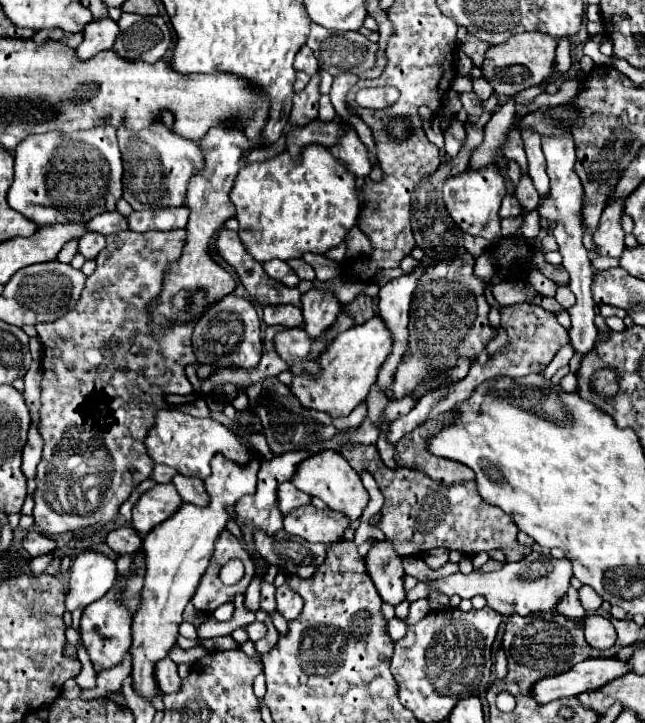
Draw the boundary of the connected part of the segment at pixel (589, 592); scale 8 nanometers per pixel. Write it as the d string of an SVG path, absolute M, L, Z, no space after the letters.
M582 586L580 588L580 602L584 604L584 608L590 612L590 610L598 610L600 604L602 604L602 598L596 596L596 592L588 586Z

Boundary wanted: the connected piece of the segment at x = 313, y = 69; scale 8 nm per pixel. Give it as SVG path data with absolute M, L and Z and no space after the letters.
M302 46L302 48L300 48L300 52L296 54L294 68L296 68L296 70L306 72L308 76L314 76L314 74L318 72L318 62L316 62L316 58L312 56L312 50L310 50L308 46Z

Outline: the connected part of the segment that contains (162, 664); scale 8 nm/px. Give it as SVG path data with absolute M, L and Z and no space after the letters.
M162 658L154 666L154 680L158 684L158 690L162 694L174 694L180 688L180 676L178 676L178 666L170 658Z

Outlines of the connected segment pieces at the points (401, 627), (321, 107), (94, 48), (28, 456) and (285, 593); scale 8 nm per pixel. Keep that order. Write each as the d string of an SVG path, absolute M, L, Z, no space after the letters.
M394 617L388 621L387 629L391 639L396 642L406 634L407 625L404 621Z
M322 96L320 102L318 102L318 116L316 116L316 120L326 120L326 122L330 122L330 120L334 120L334 118L336 118L336 112L334 112L334 108L332 108L330 96Z
M110 18L94 20L84 28L84 40L74 50L78 60L88 60L102 50L110 50L112 42L116 40L116 22Z
M30 428L28 434L28 442L22 450L22 474L26 476L26 480L32 480L36 476L36 466L40 462L40 454L42 454L42 440L40 434L36 432L36 428Z
M282 584L276 590L276 612L280 612L288 622L296 620L296 616L300 616L300 608L304 606L304 602L300 600L300 596L296 596L296 592L292 592L288 588L288 584Z

